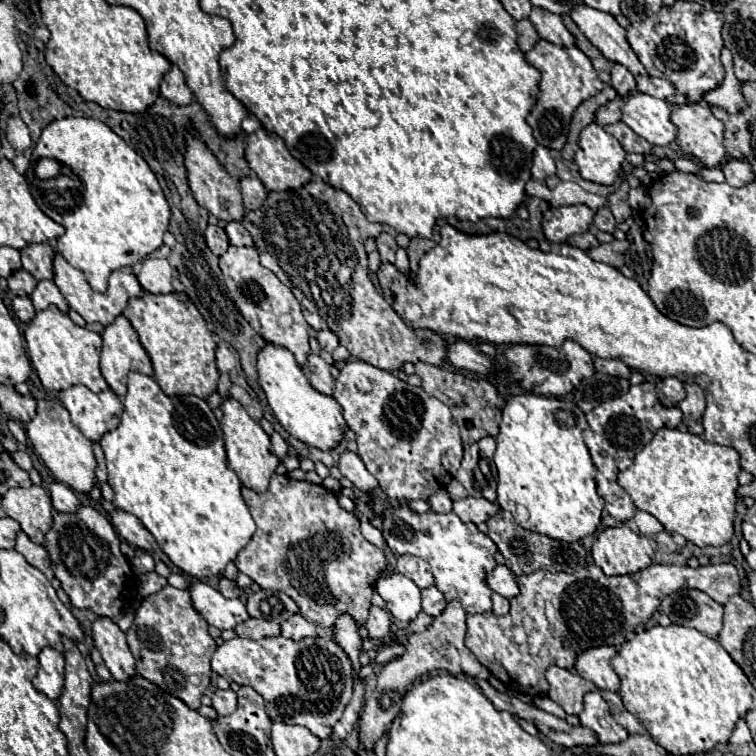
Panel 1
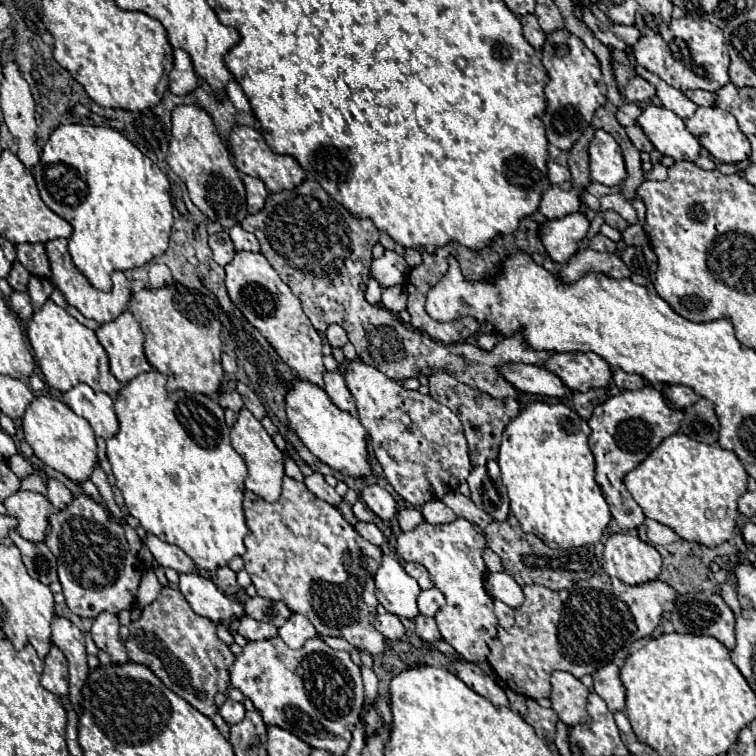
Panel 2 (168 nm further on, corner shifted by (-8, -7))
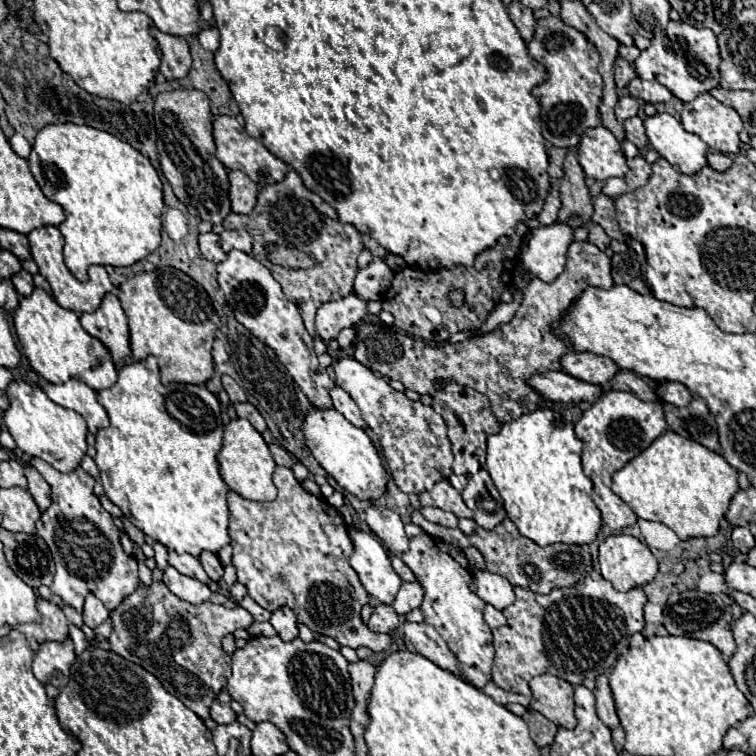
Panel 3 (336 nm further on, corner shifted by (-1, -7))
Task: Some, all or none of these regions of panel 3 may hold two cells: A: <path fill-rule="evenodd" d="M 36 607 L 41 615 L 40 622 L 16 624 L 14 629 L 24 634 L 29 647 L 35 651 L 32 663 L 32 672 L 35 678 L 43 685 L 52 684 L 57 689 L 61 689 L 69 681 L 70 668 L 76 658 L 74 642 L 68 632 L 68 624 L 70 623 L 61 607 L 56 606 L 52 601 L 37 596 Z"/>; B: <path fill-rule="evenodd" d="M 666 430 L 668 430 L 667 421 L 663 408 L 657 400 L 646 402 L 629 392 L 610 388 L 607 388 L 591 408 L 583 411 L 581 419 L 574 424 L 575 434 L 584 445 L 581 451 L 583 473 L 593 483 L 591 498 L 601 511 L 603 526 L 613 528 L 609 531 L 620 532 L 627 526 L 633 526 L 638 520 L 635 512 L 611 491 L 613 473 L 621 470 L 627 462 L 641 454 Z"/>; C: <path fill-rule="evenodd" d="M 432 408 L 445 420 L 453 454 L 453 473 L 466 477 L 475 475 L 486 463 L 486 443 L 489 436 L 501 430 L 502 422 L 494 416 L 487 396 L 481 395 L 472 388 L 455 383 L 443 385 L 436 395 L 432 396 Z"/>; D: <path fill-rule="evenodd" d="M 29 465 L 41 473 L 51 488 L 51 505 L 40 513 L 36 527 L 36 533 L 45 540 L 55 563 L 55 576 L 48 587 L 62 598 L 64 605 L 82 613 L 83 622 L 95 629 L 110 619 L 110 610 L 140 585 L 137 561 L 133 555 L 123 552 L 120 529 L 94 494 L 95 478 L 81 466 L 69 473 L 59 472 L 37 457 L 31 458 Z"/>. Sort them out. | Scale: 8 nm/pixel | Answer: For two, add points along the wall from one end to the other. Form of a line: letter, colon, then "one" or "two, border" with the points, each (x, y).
A: two, border (68, 637), (60, 641), (46, 640), (35, 652)
B: one
C: one
D: two, border (109, 610), (90, 592), (84, 598), (82, 612)

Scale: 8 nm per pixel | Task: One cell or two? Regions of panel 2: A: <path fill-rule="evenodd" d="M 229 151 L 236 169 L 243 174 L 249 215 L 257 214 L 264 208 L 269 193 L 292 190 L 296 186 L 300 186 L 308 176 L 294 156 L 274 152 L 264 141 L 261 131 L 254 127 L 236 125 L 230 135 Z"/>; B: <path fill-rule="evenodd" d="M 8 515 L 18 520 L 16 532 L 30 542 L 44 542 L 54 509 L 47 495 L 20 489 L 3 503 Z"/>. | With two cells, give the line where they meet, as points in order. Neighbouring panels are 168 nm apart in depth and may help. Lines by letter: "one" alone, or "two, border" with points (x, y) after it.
A: two, border (243, 175), (257, 177), (269, 192)
B: one

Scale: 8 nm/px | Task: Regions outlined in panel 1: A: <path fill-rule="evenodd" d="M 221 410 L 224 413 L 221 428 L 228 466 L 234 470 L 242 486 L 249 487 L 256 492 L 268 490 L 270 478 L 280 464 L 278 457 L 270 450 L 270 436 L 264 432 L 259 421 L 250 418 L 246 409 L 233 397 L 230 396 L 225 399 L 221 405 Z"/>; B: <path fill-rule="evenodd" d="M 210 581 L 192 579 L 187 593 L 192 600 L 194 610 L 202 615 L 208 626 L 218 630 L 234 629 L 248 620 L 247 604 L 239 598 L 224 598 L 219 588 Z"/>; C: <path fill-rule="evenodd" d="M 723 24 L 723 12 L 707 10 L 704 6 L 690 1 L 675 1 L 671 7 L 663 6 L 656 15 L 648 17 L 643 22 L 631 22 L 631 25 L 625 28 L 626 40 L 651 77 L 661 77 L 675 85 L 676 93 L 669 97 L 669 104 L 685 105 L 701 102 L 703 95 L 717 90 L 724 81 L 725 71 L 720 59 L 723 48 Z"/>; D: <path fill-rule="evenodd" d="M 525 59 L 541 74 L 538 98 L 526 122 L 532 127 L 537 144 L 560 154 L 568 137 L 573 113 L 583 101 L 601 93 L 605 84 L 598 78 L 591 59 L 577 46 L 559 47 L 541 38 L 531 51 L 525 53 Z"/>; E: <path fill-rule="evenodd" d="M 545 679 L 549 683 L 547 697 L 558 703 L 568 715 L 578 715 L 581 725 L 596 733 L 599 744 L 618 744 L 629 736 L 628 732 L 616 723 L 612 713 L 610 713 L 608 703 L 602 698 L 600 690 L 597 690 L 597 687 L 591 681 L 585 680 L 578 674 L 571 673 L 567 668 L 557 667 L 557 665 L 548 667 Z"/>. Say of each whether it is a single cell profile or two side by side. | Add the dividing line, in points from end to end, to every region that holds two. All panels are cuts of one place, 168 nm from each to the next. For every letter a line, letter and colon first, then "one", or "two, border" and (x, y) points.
A: one
B: one
C: one
D: one
E: two, border (596, 690), (590, 690), (582, 697), (582, 709), (578, 714)

